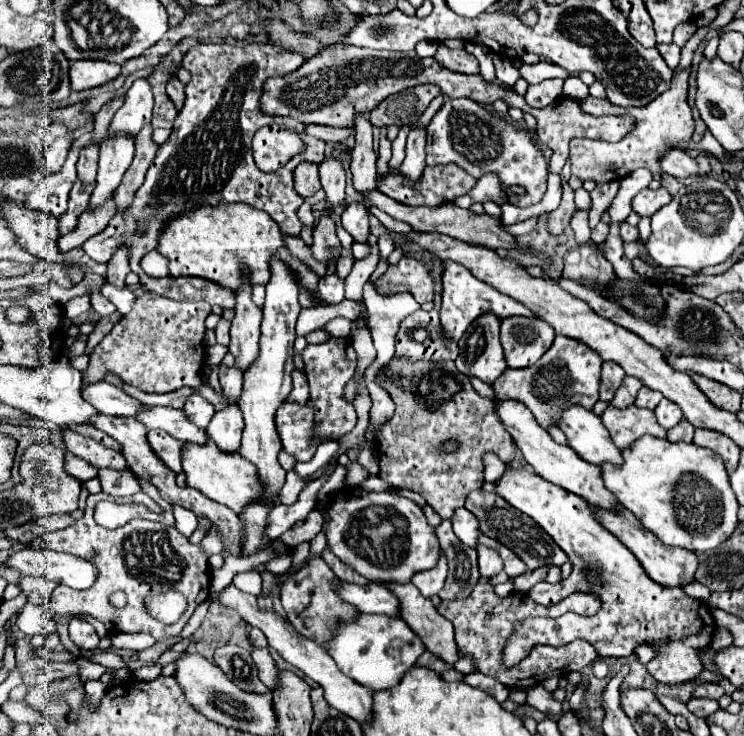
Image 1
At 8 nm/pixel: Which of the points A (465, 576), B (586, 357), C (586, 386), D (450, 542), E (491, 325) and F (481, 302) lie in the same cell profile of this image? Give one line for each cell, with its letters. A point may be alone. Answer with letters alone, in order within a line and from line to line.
A D
B C
E
F

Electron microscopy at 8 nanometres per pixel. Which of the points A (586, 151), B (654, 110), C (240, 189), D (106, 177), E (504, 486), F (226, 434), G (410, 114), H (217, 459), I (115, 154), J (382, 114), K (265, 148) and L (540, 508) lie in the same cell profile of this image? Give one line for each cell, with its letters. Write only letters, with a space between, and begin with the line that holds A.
A B
C
D I
E L
F
G J
H
K

